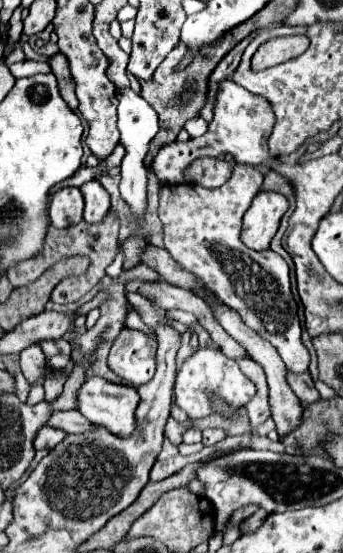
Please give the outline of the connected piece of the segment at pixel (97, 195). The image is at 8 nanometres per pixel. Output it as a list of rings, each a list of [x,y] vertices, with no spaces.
[[[91,180],[91,182],[83,184],[81,190],[83,190],[83,198],[85,198],[83,220],[89,224],[103,222],[109,214],[109,208],[111,208],[109,194],[105,192],[105,188],[97,180]]]

